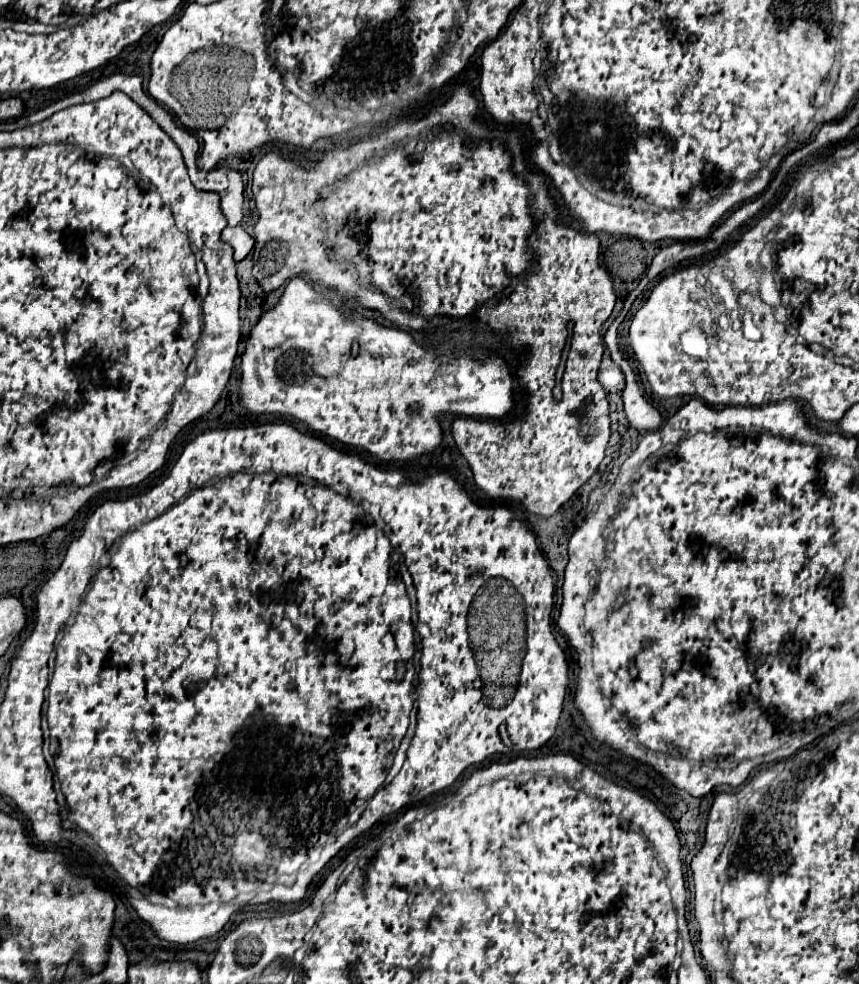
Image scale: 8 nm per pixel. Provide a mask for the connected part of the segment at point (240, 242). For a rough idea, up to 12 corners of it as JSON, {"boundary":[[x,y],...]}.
{"boundary":[[240,225],[226,227],[222,241],[232,245],[234,261],[244,259],[254,239]]}

